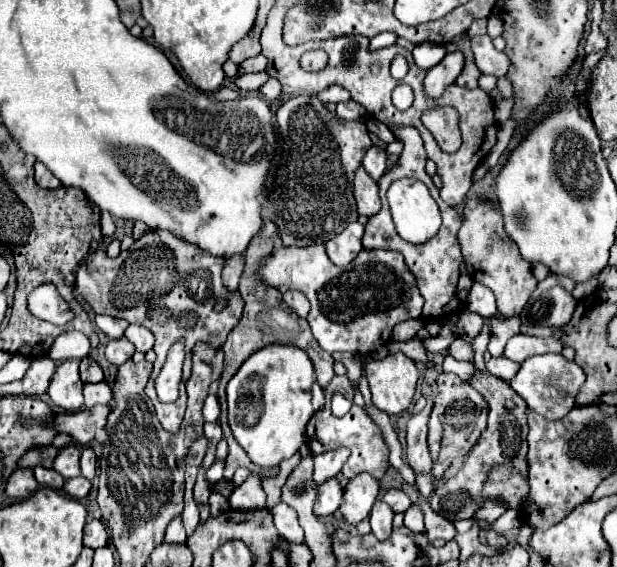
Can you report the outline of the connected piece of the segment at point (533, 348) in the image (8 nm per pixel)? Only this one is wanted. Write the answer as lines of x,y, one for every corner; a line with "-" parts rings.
518,334
512,340
508,340
504,356
514,362
524,362
530,356
536,354
548,354
548,352
562,352
562,344
556,338
532,338

